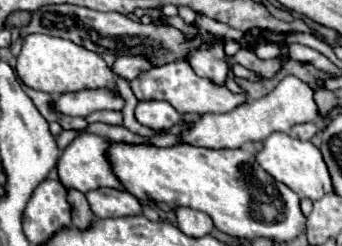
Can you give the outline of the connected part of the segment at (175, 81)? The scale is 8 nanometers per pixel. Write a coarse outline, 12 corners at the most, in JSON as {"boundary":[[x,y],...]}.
{"boundary":[[188,61],[130,83],[136,99],[178,113],[228,113],[246,93],[198,77]]}

